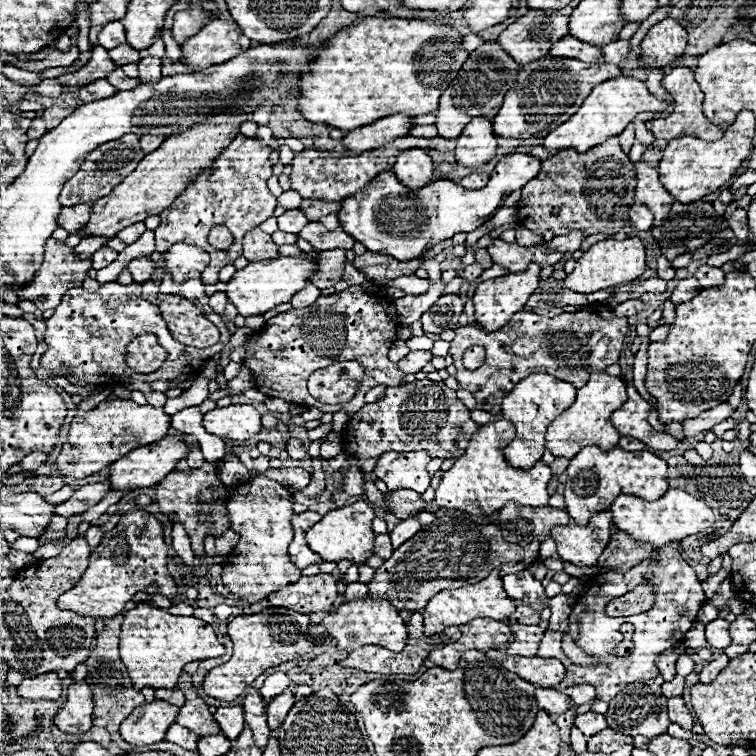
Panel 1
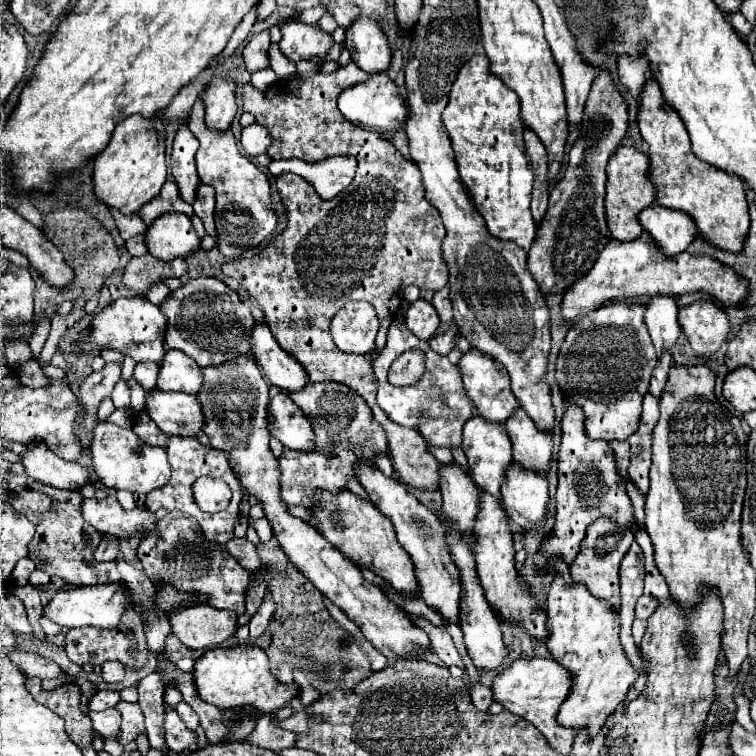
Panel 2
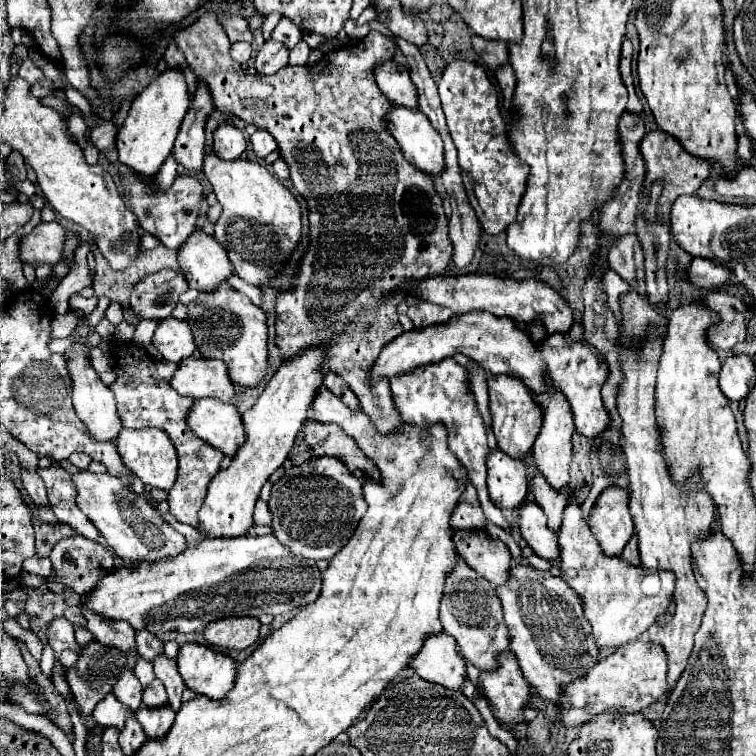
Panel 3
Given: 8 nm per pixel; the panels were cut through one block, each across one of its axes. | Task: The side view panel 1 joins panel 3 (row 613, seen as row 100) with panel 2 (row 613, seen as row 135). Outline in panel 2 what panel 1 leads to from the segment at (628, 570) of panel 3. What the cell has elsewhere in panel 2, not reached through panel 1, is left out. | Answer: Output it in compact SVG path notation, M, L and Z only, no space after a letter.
M554 572L546 612L552 634L546 646L554 654L554 660L574 676L572 692L558 712L558 722L572 728L588 726L590 736L596 736L608 714L618 708L638 678L638 670L620 644L620 616L616 610L610 610L610 604L594 598L584 584L566 584L560 572Z

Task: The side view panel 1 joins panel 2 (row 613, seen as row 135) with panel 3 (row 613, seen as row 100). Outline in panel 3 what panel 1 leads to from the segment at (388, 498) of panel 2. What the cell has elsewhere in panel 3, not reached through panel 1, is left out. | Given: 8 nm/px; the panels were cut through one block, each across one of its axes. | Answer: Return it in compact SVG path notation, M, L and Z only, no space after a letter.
M458 560L452 574L446 578L444 596L440 602L440 620L444 632L450 634L460 648L460 656L470 660L478 670L490 670L498 666L498 650L510 646L508 628L502 618L502 604L494 594L494 586L478 576L464 560Z

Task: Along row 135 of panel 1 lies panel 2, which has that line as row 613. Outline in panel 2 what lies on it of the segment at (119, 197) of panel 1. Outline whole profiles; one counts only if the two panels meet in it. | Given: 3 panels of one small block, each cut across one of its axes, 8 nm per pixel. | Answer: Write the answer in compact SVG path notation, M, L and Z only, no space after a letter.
M196 604L170 616L172 632L188 648L214 648L232 638L238 630L238 614L218 610L208 604Z

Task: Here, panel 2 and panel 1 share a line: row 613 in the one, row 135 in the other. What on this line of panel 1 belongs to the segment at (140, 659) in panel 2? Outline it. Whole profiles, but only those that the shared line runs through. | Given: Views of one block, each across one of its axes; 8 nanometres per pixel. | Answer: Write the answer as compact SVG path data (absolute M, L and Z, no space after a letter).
M126 134L118 138L118 142L106 142L92 150L86 160L82 162L80 170L64 184L64 190L60 194L60 204L62 206L76 206L76 204L86 204L86 202L96 202L98 198L110 194L110 190L130 174L138 162L144 158L144 152L138 144L136 134Z

